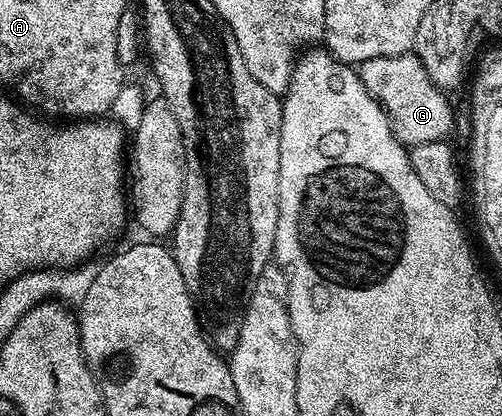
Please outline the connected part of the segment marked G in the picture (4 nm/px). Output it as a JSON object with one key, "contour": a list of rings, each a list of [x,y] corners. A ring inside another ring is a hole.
{"contour":[[[416,54],[367,58],[359,66],[363,86],[389,115],[389,125],[400,144],[416,146],[437,144],[453,128],[453,108],[444,91],[431,82],[427,70]]]}

